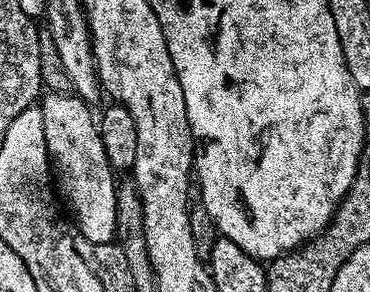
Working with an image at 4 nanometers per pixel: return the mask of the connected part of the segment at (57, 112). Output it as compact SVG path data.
M49 91L41 99L47 153L57 168L58 178L59 175L63 178L63 187L75 206L75 215L79 218L78 234L82 238L84 235L91 245L110 243L115 239L119 192L117 182L115 183L117 175L112 171L111 162L105 153L96 112L91 112L91 107L83 100L86 98L82 94Z

